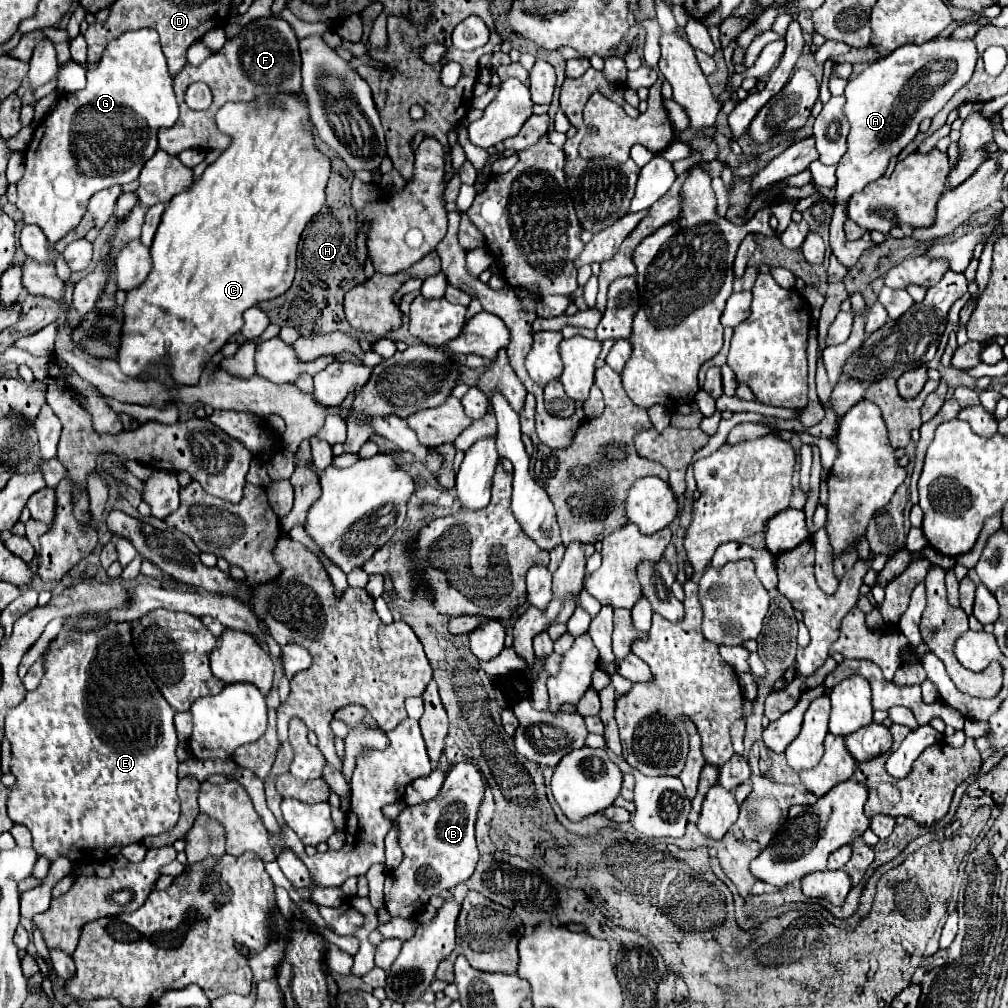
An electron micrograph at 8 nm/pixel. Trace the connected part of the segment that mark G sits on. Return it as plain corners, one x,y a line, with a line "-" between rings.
142,28
122,34
118,40
112,40
104,50
104,56
96,68
88,70
88,84
84,90
64,94
56,104
54,112
44,118
34,130
34,136
24,152
24,178
18,186
18,202
16,206
24,212
26,224
36,224
48,238
50,260
36,262
34,258
26,258
22,268
22,286
28,294
48,296
56,302
64,300
64,280
56,276
54,268
54,244
64,238
70,230
74,230
82,216
86,214
88,200
114,184
128,184
138,178
142,166
154,156
158,150
158,130
162,126
172,126
178,118
178,102
172,90
172,78
166,68
166,58
162,54
156,30

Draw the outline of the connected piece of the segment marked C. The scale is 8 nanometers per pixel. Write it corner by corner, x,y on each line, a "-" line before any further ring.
300,96
300,102
296,102
296,98
284,98
284,110
276,110
276,106
268,106
268,110
264,110
264,114
252,114
252,106
232,106
232,102
228,102
228,106
222,106
218,110
216,122
218,122
220,130
224,130
224,134
232,134
232,146
228,146
222,152
222,156
206,168
202,178
190,190
174,196
168,202
168,208
162,216
162,222
156,230
156,236
154,236
154,242
150,248
154,270
148,274
148,278
138,288
132,288
126,294
126,302
122,306
122,310
124,310
122,338
120,338
120,348
118,348
116,360
120,364
120,370
130,378
140,378
142,374
148,372
148,366
164,364
168,374
172,374
174,382
196,384
204,366
210,362
210,358
222,350
222,346
230,340
232,334
240,332
244,310
248,310
252,304
258,304
262,300
272,300
272,298
284,294
292,286
294,272
296,272
296,250
298,250
300,234
306,228
306,224
312,220
312,216
318,214
320,208
324,206
324,198
326,198
324,188
330,178
330,162
312,144
312,124
308,118
306,100
302,96

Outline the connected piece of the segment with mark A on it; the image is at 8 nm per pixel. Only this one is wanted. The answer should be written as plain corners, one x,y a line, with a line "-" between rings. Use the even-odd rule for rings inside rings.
936,38
932,42
926,42
926,44
908,44
908,46
900,46
898,50
894,50
890,56
870,64
860,76
856,78
850,78
848,86
846,86
846,106
844,106
844,112
846,112
846,118
852,126
850,134
848,134
848,150
846,154
842,156
840,164
838,164
838,184
836,184
836,206
834,206
834,214
832,214
832,222
830,222
830,248
834,252
834,256
838,258
838,262
846,268
854,268
854,264
858,262
860,254
868,248
876,246
875,243
870,241
861,242
848,242
844,238
844,222
846,222
846,212
844,212
844,204
846,200
854,194
854,192
860,192
866,184
878,180
880,176
884,176
886,168
888,168
888,162
892,156
898,156
912,140
914,136
918,134
918,126
924,118
934,118
942,108
944,104
972,78
972,72
974,72
974,66
976,66
976,60
978,60
978,50
976,50
976,44
972,40
954,40
954,38

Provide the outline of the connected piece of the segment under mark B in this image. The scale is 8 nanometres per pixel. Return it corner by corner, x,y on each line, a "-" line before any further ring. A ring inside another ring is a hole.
460,762
450,768
444,784
442,784
440,794
434,800
430,800
426,804
418,804
418,806
406,806
399,814
398,840
400,840
400,848
404,852
404,860
396,870
388,872
384,884
385,901
391,904
391,909
388,909
388,912
390,914
401,912
401,915
400,913
391,914
392,917
414,918
414,916
418,916
418,912
428,904
430,896
440,896
440,894
448,892
450,888
454,888
456,884
466,882
472,876
476,862
478,862
474,824
476,824
478,804
482,802
482,796
484,796
482,774
478,772
478,768
474,764

